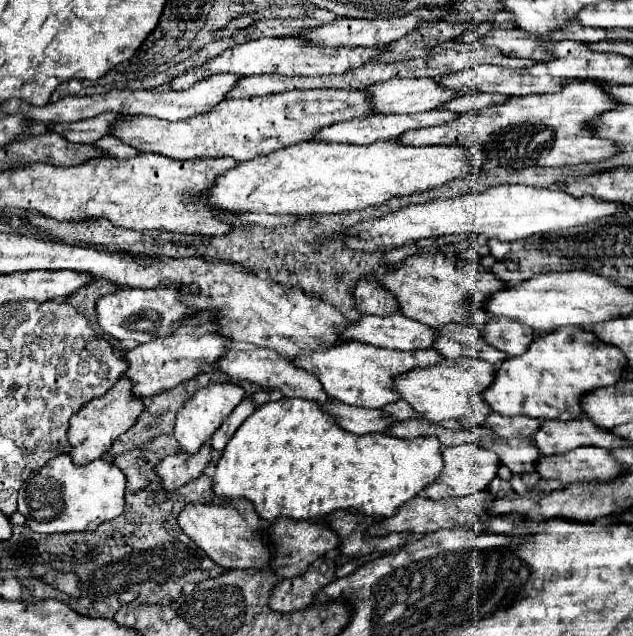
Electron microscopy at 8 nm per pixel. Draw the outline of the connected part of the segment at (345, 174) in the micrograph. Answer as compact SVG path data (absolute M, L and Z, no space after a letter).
M311 140L307 144L295 144L291 148L285 148L283 152L275 152L275 156L257 156L255 160L249 162L241 162L237 168L227 170L215 184L215 188L211 188L211 192L207 194L207 204L211 206L219 206L227 212L267 212L267 214L295 214L295 216L303 216L303 214L341 214L341 212L357 212L369 206L381 206L391 198L401 198L401 196L411 196L417 192L425 192L425 190L433 190L439 188L451 180L457 178L465 178L471 174L479 174L483 170L483 164L487 162L487 156L483 152L483 148L479 144L473 144L473 148L469 146L461 146L461 144L451 144L451 146L403 146L397 144L397 140L379 140L367 146L359 146L359 144L333 144L333 142L321 142L321 140Z

